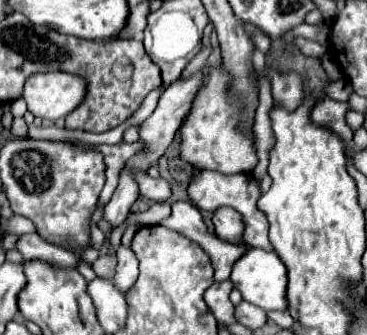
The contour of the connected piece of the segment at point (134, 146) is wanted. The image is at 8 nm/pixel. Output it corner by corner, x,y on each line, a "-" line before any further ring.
67,140
66,142
85,150
96,150
98,153
102,153
102,157
104,157
104,163
106,163
106,185
104,185
104,191
100,193
100,203
96,205
96,209
104,207
110,201
110,197
112,197
112,193
114,193
114,189
118,185
114,181
118,181
118,173
126,165
126,161
146,149
144,141
136,141
136,143
125,143
122,141
122,143
116,145
88,144
73,140

